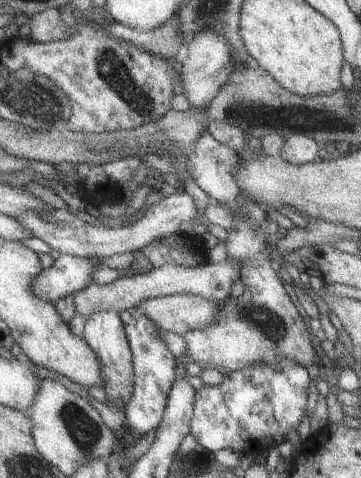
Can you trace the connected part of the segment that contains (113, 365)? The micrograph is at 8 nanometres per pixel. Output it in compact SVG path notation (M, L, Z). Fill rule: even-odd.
M95 310L87 316L85 325L83 326L83 340L87 346L91 348L91 352L97 358L99 364L99 372L101 372L101 380L103 380L102 389L105 391L105 400L107 406L115 406L117 410L123 410L125 404L131 398L131 390L133 390L134 376L132 366L132 356L129 350L127 339L121 321L119 320L119 313Z

